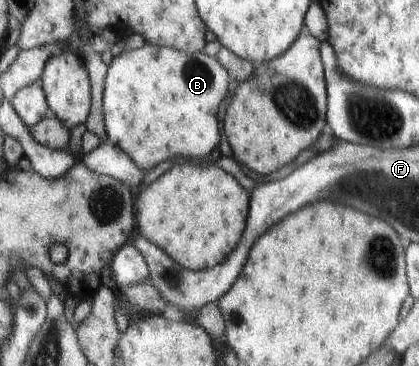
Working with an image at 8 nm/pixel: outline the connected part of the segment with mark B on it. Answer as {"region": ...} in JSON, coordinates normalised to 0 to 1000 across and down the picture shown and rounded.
{"region":[[[348,120],[334,134],[296,137],[296,142],[267,169],[255,210],[253,249],[248,257],[253,352],[263,366],[263,383],[282,393],[301,418],[308,418],[308,426],[315,426],[315,434],[344,470],[365,464],[365,459],[379,454],[384,443],[399,443],[399,437],[456,440],[465,434],[489,445],[496,426],[504,426],[518,404],[530,399],[527,383],[537,383],[537,361],[527,361],[523,306],[527,306],[527,290],[532,290],[542,257],[547,257],[547,208],[542,208],[542,189],[532,180],[530,167],[499,153],[494,145],[439,145],[413,128],[387,128],[363,120]]]}

